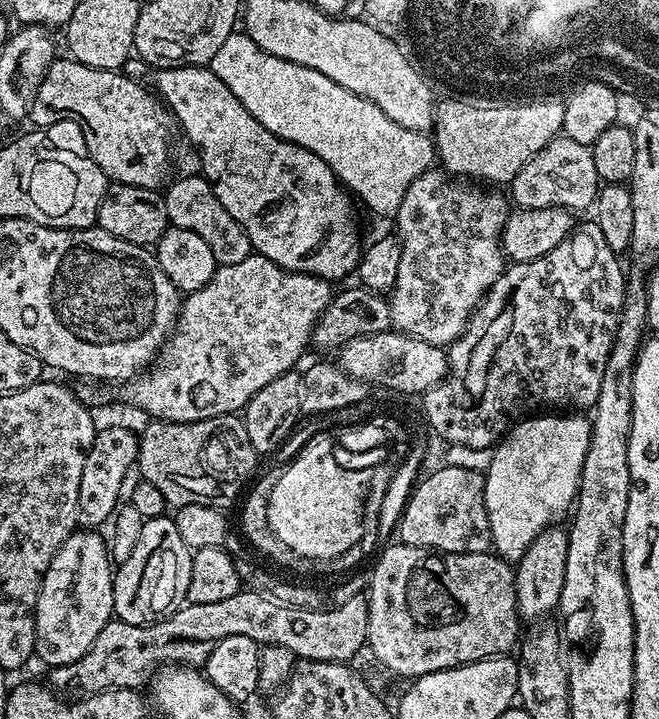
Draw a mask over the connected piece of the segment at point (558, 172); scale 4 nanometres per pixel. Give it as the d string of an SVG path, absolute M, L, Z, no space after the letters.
M561 134L538 150L538 154L534 154L534 158L530 158L522 170L518 170L510 185L510 200L516 208L591 209L601 187L598 170L594 170L591 147Z

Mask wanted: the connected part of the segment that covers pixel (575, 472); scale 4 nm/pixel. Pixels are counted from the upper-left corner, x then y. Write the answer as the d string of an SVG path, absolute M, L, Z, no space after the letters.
M533 414L518 424L513 424L506 435L495 445L492 453L492 461L488 471L484 473L484 501L486 512L490 518L490 534L492 535L492 548L502 559L509 562L519 562L524 557L524 551L542 534L544 529L551 528L561 523L560 519L569 515L570 509L575 505L576 496L580 493L580 479L582 478L582 466L586 462L586 452L592 438L592 421L584 414Z

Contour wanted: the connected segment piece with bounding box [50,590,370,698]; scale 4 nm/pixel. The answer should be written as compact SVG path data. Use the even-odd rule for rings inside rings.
M241 590L222 602L206 602L205 604L185 603L178 611L153 624L131 624L115 618L109 620L107 626L94 638L94 646L78 658L78 662L70 662L61 668L51 669L51 687L57 693L68 698L94 696L97 692L105 692L111 688L143 689L151 681L152 675L165 666L182 664L185 666L204 666L208 663L208 655L218 642L227 636L254 638L258 645L278 644L286 646L300 660L317 660L318 662L338 662L343 664L351 661L368 642L370 626L370 610L367 595L361 594L350 598L344 604L331 608L321 608L318 612L287 608L281 604L270 602L250 590Z

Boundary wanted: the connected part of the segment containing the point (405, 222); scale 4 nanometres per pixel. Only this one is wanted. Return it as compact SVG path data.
M443 170L424 172L410 184L410 190L406 192L406 198L402 198L402 206L398 206L394 217L395 231L402 246L398 282L390 293L392 328L395 331L405 332L422 342L450 346L468 329L468 319L506 267L500 235L508 221L510 200L500 192L503 191L485 190L461 182Z

